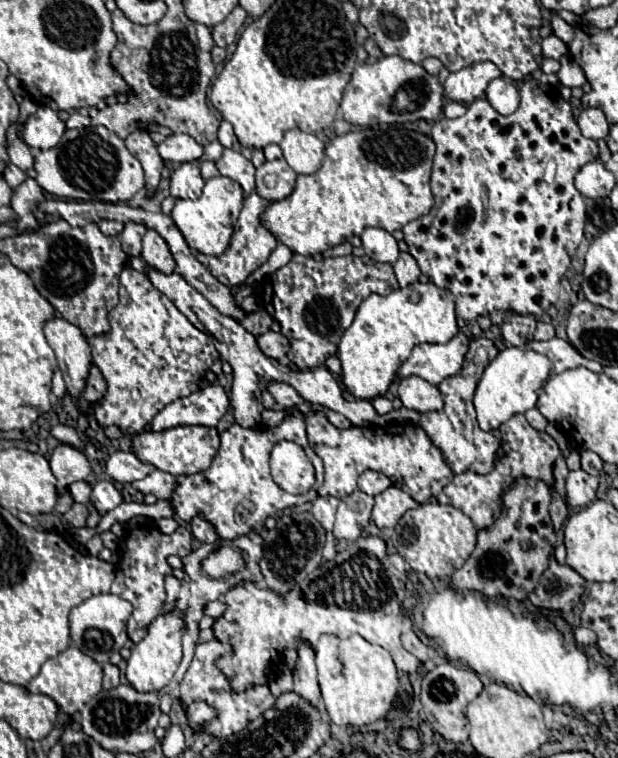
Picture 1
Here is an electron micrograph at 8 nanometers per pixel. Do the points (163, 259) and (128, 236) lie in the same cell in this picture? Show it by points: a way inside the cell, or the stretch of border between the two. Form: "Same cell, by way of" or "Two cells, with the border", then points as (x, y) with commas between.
Two cells, with the border (141, 257), (143, 236), (145, 236), (148, 229)

